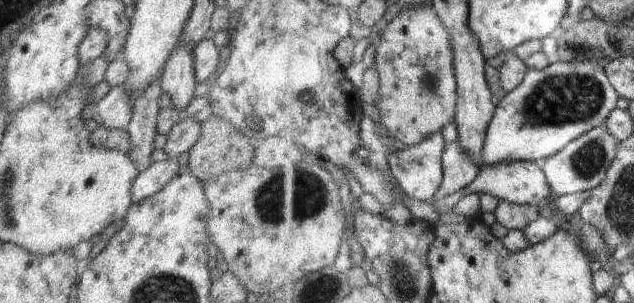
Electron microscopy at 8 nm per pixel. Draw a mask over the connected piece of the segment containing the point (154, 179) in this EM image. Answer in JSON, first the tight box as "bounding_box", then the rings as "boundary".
{"bounding_box":[132,158,180,203],"boundary":[[[171,158],[166,159],[166,161],[151,163],[138,172],[136,179],[134,179],[132,201],[142,203],[144,199],[152,197],[162,187],[166,187],[166,183],[170,183],[174,176],[177,176],[180,172],[178,163]]]}

